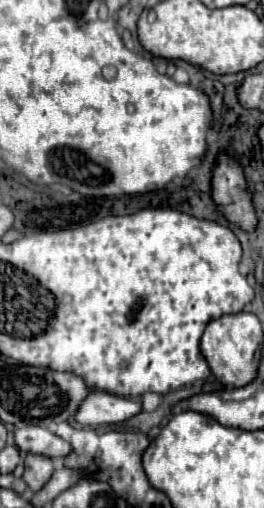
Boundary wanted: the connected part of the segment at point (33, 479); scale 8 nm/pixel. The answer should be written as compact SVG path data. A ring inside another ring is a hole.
M27 454L25 456L25 472L23 472L23 480L27 482L27 486L33 492L39 492L47 480L51 478L55 470L55 462L47 456L39 456L39 454Z

